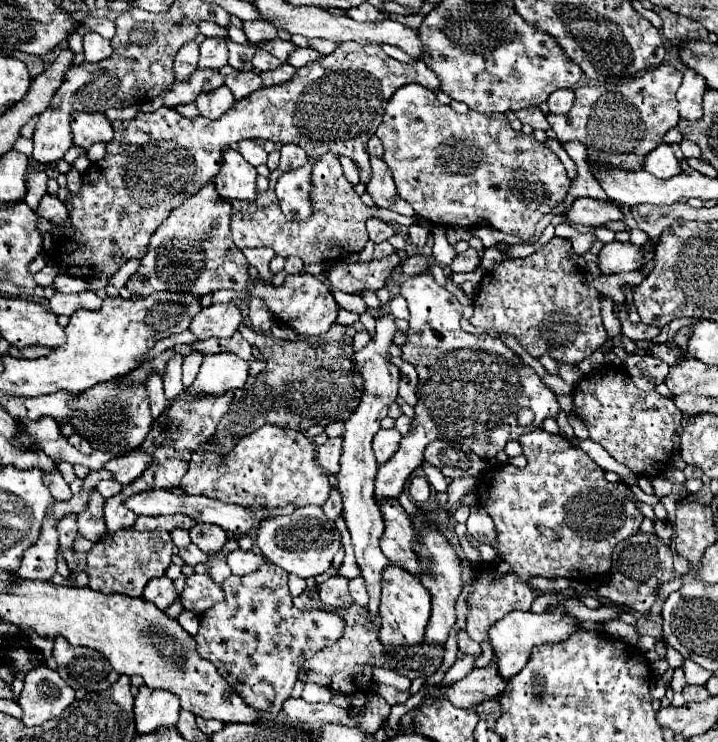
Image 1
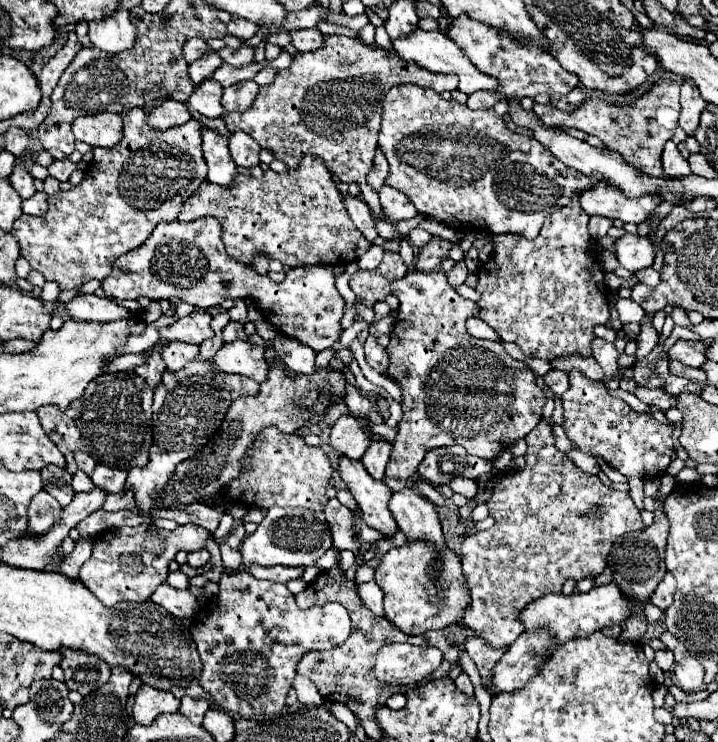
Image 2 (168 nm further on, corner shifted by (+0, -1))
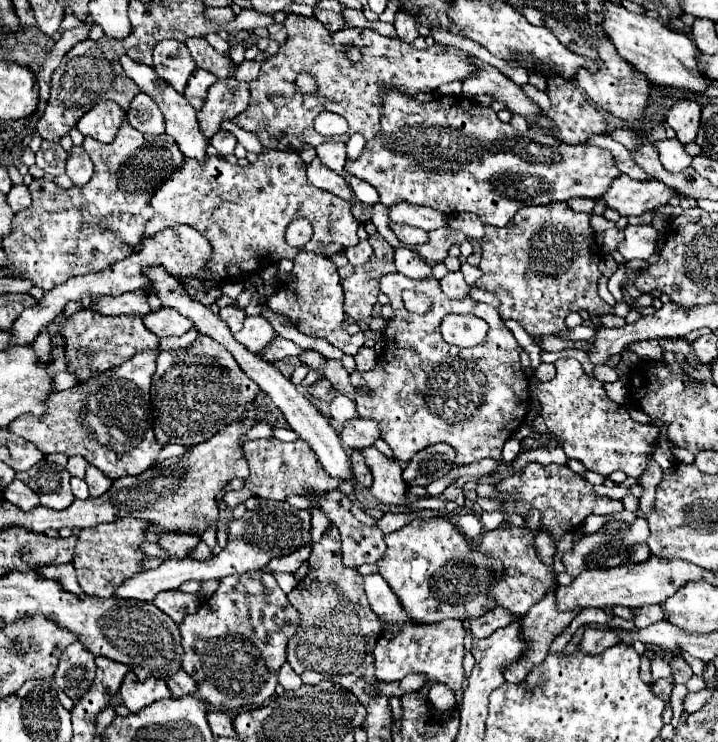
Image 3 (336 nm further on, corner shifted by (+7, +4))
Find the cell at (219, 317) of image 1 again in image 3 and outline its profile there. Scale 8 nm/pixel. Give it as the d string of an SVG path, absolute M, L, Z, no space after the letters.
M160 308L156 312L146 314L142 318L142 322L158 338L164 338L164 336L182 336L186 330L190 330L194 326L188 318L184 318L176 310L168 310L168 308Z

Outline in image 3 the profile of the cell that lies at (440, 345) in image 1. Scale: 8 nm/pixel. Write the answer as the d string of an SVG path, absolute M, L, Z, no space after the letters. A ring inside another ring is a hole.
M394 272L380 278L380 288L390 298L390 304L394 308L394 318L388 320L388 326L384 330L384 346L376 366L370 372L350 374L350 382L356 390L354 402L358 416L378 420L378 426L382 426L382 440L392 448L394 458L400 462L410 462L412 456L418 454L418 450L424 450L426 446L438 442L444 442L454 448L456 460L453 462L453 468L478 462L482 458L500 460L504 442L512 436L512 432L516 432L524 424L524 418L532 406L532 398L530 398L528 378L520 366L520 346L514 334L504 326L498 310L488 304L476 302L472 298L450 300L440 290L440 282L434 276L426 280L412 280L400 272ZM406 288L426 292L434 300L432 310L422 316L408 312L402 302L402 290ZM452 312L476 314L478 318L488 322L486 340L472 348L446 344L440 334L440 322L446 314Z

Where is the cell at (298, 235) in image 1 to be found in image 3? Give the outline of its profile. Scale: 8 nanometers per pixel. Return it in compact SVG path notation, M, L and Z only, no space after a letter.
M270 150L248 166L228 164L216 156L204 162L186 158L182 166L154 190L150 206L154 208L154 216L146 222L144 238L152 238L160 230L178 224L188 224L210 242L212 258L206 270L194 278L180 278L184 286L192 286L198 292L208 290L204 286L208 276L218 278L222 284L240 278L246 280L282 258L296 258L298 250L284 240L286 228L294 218L306 218L314 226L312 242L306 244L310 252L332 256L360 242L356 236L358 222L350 202L310 186L306 164L296 152Z

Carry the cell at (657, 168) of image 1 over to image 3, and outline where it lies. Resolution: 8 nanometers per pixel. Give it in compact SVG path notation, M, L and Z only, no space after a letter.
M674 138L674 140L660 140L660 142L654 142L654 146L658 148L658 154L660 154L660 162L666 170L670 172L682 172L690 166L692 162L692 156L686 154L684 146Z

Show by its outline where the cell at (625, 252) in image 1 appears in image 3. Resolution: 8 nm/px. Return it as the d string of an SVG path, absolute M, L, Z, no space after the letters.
M638 224L638 226L626 226L624 230L626 238L618 246L618 252L626 260L646 260L656 252L658 242L658 230L652 224Z

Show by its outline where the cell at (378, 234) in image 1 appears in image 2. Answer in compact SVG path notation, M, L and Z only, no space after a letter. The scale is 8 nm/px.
M345 195L345 205L349 209L349 217L353 219L355 227L365 235L365 239L375 241L379 237L379 233L375 229L375 221L373 221L373 215L371 215L371 209L367 207L367 203L361 201L359 197Z

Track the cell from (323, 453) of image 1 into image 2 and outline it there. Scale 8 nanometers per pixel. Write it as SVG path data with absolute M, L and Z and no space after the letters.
M341 415L329 433L329 445L337 457L361 459L369 447L369 435L355 419Z

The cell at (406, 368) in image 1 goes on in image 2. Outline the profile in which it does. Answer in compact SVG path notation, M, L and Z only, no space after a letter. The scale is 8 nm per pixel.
M373 335L367 337L367 341L365 341L363 347L365 347L367 363L369 363L377 373L385 375L387 369L389 369L389 355L387 355L387 351L385 351L383 347L379 347L379 343L377 343L377 339L375 339Z

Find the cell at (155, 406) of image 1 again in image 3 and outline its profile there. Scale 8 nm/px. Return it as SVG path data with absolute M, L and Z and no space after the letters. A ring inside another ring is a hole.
M82 310L62 322L60 334L64 338L66 370L76 374L76 384L84 384L96 372L112 370L114 368L114 350L116 350L116 364L122 364L128 358L132 358L136 352L158 346L158 338L150 330L146 330L146 326L142 324L142 318L134 316L134 314L102 316L94 310ZM100 338L102 338L102 348L100 348Z

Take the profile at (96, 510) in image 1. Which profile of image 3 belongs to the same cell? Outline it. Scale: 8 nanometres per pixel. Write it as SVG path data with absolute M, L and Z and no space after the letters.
M62 564L62 566L42 566L40 570L36 570L36 572L40 572L40 576L44 576L44 578L48 578L48 580L56 580L60 586L62 586L62 590L66 590L66 592L70 592L70 594L76 594L78 598L84 598L86 594L84 594L84 590L78 586L78 582L76 582L76 572L74 572L74 566L72 564Z

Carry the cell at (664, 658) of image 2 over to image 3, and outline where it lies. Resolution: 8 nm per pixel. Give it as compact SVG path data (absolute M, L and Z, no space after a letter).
M654 658L652 660L652 684L658 682L658 680L668 680L670 684L674 684L674 678L672 678L672 668L660 660L660 658Z

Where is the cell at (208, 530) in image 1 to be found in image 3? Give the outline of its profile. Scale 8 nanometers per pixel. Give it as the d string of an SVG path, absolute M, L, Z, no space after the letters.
M120 518L108 524L96 524L92 528L82 528L78 532L78 544L74 554L74 568L78 576L80 588L98 598L110 598L114 596L114 590L118 584L122 584L130 574L136 574L142 570L142 558L144 554L138 550L144 542L148 526L146 522L138 522L136 518Z

